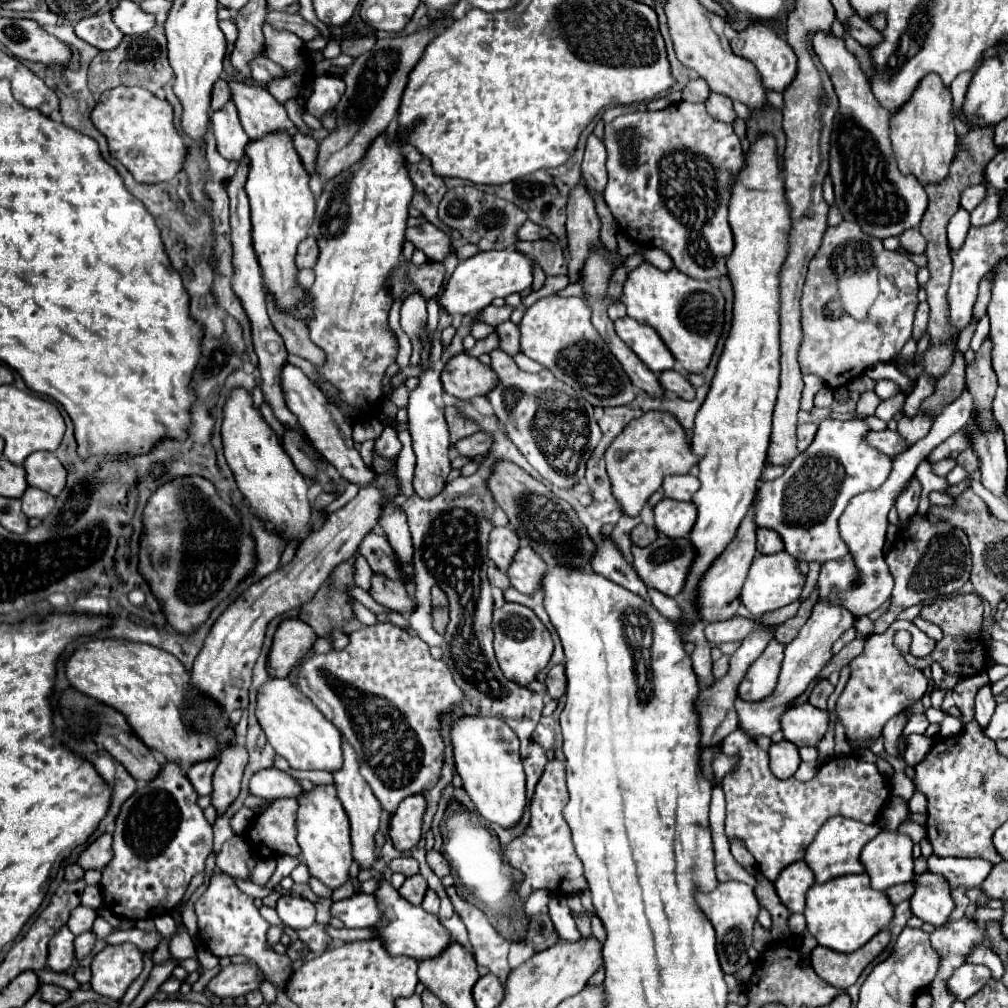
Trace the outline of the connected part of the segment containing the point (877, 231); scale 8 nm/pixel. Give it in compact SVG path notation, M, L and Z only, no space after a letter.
M816 31L812 37L812 49L826 71L836 71L832 83L840 107L832 123L830 177L838 209L846 221L858 223L864 233L880 239L890 237L890 233L898 235L906 229L918 227L920 217L924 215L924 205L928 205L926 191L914 177L904 177L898 171L890 143L890 113L874 97L856 55L850 53L844 39L834 37L832 31Z

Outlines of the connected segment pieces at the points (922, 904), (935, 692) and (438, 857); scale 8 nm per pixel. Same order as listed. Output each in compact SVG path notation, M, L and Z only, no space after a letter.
M928 871L922 875L914 875L914 883L918 889L910 899L912 913L924 923L932 923L934 927L944 925L954 911L948 881L942 875Z
M934 663L932 665L932 679L934 679L934 689L930 691L932 707L940 709L940 703L944 699L944 695L946 695L946 689L952 689L960 681L960 677L946 673L938 663Z
M430 849L430 851L426 853L426 861L428 861L430 869L432 869L440 879L450 873L450 865L448 865L446 857L444 857L440 851L436 851L436 849Z

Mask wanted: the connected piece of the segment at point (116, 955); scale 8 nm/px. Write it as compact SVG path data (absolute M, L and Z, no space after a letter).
M106 945L92 959L90 985L96 993L104 997L122 999L128 985L142 973L142 967L142 951L136 945Z

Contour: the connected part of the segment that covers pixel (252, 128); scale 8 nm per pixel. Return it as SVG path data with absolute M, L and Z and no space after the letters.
M228 81L228 87L238 109L240 123L250 139L280 129L286 129L290 135L296 133L284 107L268 93L268 89L246 81Z

